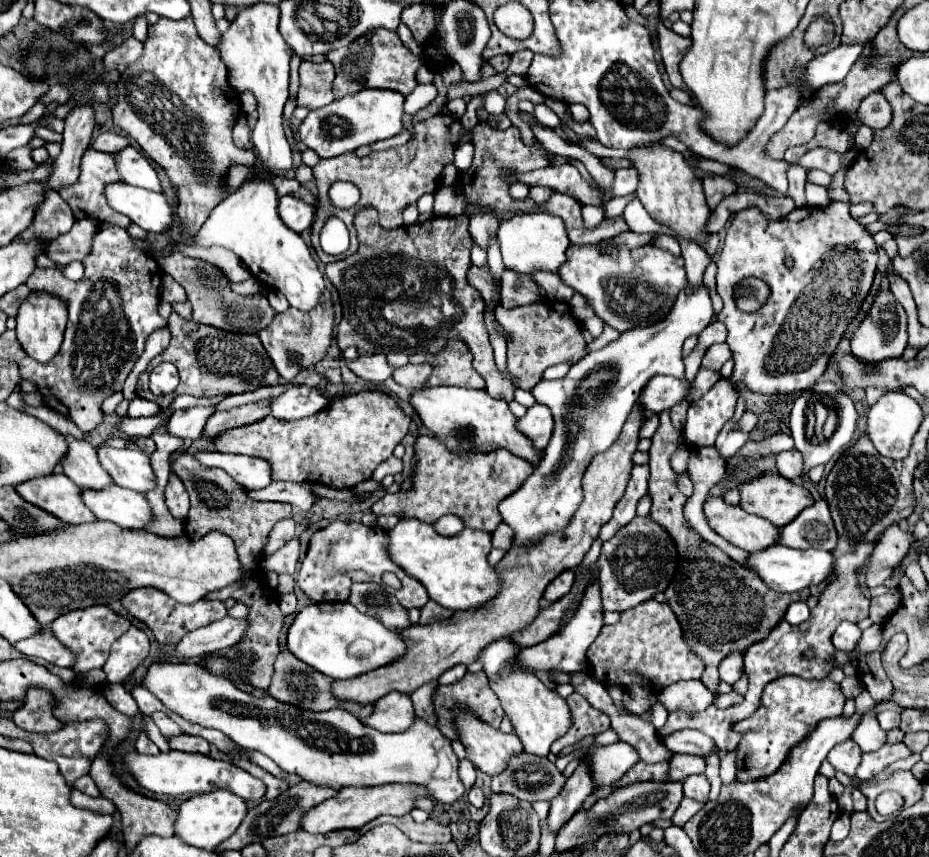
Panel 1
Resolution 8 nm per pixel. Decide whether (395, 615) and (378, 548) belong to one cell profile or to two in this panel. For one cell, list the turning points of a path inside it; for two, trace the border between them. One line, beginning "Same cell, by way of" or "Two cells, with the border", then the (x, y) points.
Two cells, with the border (348, 601), (351, 587), (355, 583), (376, 582), (388, 594), (392, 594), (392, 596), (397, 598), (399, 604), (408, 611)

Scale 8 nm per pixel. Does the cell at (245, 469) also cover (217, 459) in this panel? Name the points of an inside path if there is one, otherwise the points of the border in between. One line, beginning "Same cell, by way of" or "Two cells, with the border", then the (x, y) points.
Same cell, by way of (231, 464)

